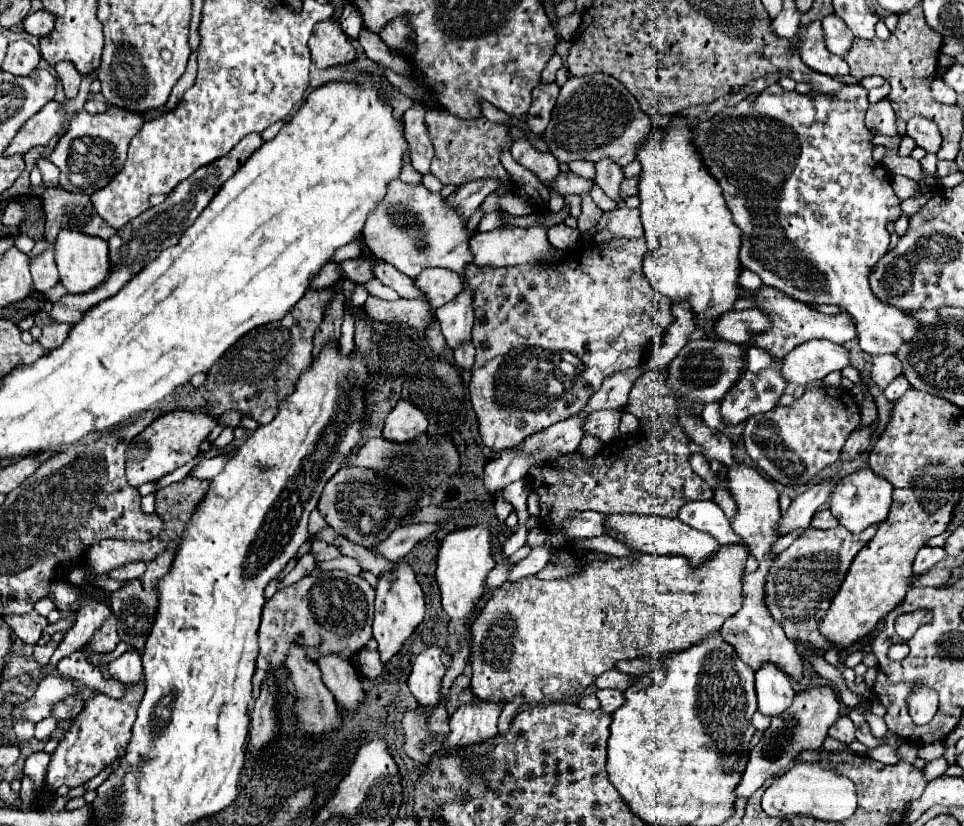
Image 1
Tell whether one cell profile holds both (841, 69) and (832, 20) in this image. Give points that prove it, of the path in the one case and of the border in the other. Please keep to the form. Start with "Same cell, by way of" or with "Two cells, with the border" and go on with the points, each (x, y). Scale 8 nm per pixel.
Two cells, with the border (821, 22), (825, 33), (825, 42), (828, 46), (828, 51), (831, 51), (834, 55), (839, 55), (843, 57)

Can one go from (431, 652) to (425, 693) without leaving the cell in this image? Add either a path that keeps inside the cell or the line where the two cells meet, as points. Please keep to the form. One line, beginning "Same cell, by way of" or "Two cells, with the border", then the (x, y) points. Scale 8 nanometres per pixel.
Same cell, by way of (426, 657), (422, 691)

